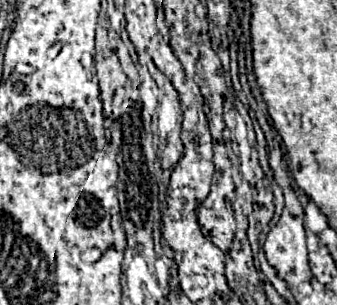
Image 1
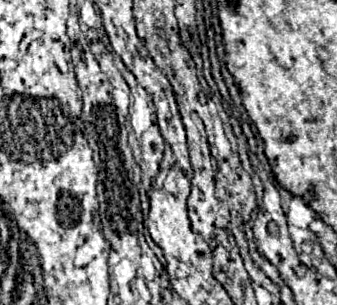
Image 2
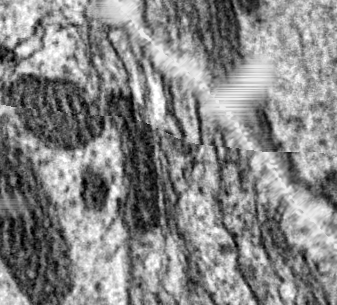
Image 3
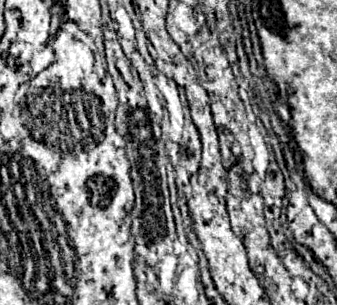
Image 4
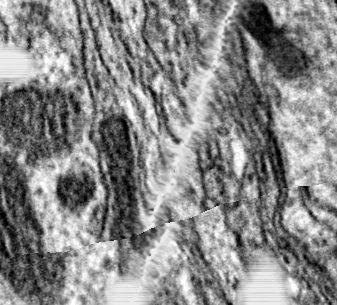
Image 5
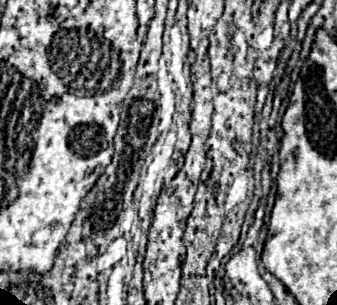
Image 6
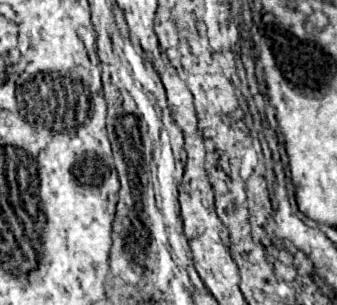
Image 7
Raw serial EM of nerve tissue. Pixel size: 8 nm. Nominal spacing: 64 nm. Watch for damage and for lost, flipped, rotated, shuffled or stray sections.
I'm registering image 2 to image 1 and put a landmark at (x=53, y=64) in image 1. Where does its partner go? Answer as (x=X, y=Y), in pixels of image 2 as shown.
(x=26, y=56)

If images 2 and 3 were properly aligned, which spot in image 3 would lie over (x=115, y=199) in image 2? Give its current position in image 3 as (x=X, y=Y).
(x=141, y=190)

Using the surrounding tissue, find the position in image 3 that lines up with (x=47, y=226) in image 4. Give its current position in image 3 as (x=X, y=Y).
(x=40, y=215)

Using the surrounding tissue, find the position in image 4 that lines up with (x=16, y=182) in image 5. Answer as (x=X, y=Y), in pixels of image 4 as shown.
(x=43, y=178)

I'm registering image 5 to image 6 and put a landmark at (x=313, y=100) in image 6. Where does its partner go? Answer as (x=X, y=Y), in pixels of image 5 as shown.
(x=269, y=41)

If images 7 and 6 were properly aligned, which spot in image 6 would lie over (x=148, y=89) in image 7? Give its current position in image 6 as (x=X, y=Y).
(x=177, y=86)

